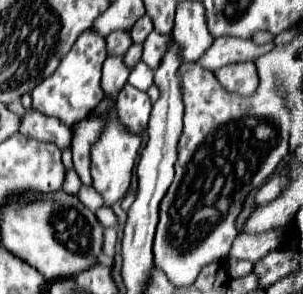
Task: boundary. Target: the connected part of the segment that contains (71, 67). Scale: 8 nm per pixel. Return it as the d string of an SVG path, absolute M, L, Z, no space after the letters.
M90 29L84 31L76 45L70 49L70 53L60 61L60 69L52 73L52 77L46 77L30 95L32 95L32 107L44 115L58 117L66 125L74 125L80 119L84 119L102 99L104 91L100 89L100 77L102 77L102 63L106 59L106 45L104 37L98 33L92 33Z

